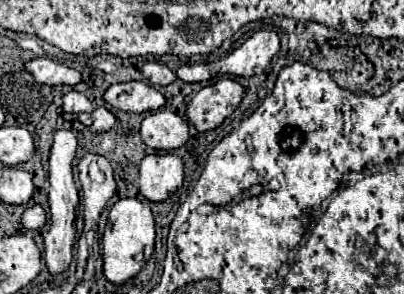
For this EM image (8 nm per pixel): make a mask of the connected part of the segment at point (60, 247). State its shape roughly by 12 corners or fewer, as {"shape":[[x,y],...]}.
{"shape":[[56,131],[50,149],[50,229],[52,275],[68,269],[76,241],[76,137]]}

